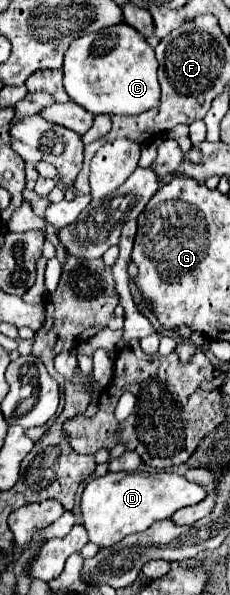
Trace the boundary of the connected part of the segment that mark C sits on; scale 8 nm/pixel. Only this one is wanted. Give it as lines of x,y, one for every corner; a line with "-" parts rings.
126,23
72,41
64,57
64,87
70,99
94,115
138,115
160,101
158,61
144,35

